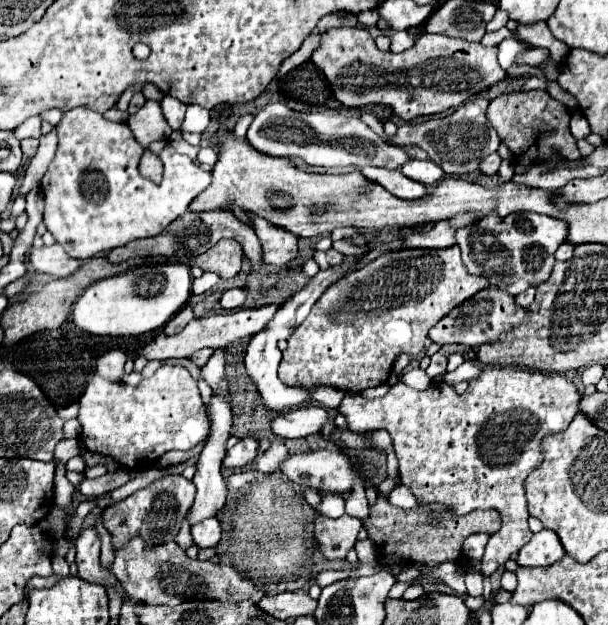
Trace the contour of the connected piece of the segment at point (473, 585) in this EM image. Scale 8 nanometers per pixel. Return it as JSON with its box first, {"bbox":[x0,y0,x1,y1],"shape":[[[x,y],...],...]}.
{"bbox":[465,572,483,596],"shape":[[[469,572],[465,582],[467,582],[467,594],[469,596],[481,596],[483,594],[483,576],[481,574]]]}

